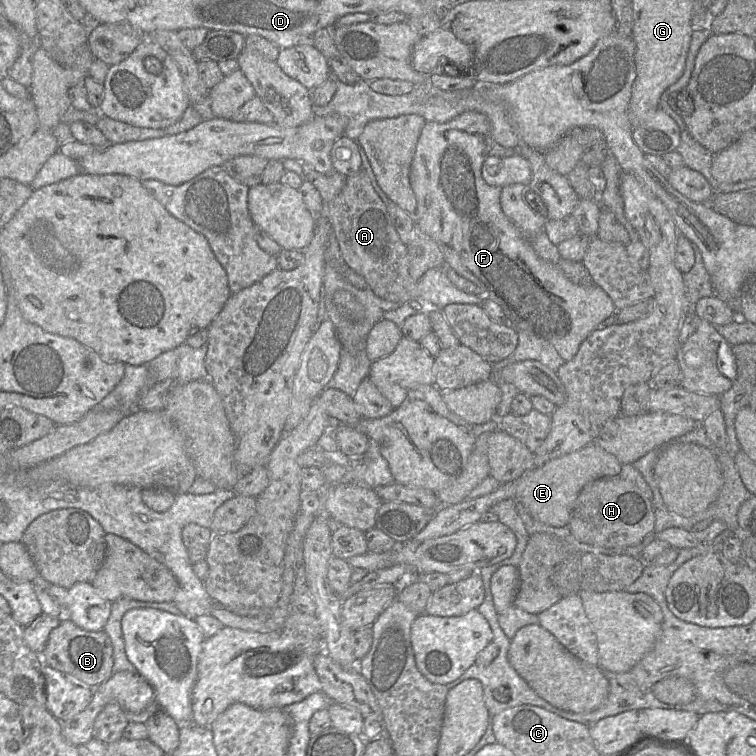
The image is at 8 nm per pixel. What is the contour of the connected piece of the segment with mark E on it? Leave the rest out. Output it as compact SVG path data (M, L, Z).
M592 442L575 452L552 459L541 467L527 470L517 479L514 499L522 504L535 520L554 527L566 526L570 520L575 500L582 488L595 479L619 475L621 467L622 464L617 457Z

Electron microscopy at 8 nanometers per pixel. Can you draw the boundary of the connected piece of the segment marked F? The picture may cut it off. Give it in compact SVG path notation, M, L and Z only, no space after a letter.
M466 111L463 112L462 114L458 115L457 117L453 118L452 120L446 122L446 123L437 123L437 122L427 122L424 125L419 140L417 142L417 146L416 146L416 150L415 150L415 154L414 154L414 158L411 164L411 169L410 169L410 183L411 183L411 187L413 189L413 192L415 194L416 200L417 200L417 207L416 207L416 211L415 213L412 215L415 221L415 224L417 226L419 226L419 228L421 230L423 230L427 235L429 235L440 247L440 249L442 250L444 257L445 257L445 266L447 268L452 268L454 269L457 273L459 273L461 276L463 276L464 278L470 280L471 282L473 282L474 284L476 284L477 286L481 287L482 289L485 290L485 296L490 298L491 300L495 301L497 304L499 304L501 306L501 308L503 309L505 315L508 317L509 321L510 321L510 325L512 325L516 330L528 330L531 331L533 333L535 333L536 335L539 335L541 337L543 337L544 339L546 339L548 342L550 342L553 347L556 349L556 351L558 352L558 354L560 355L560 357L564 360L564 361L569 361L571 359L573 359L573 357L576 355L576 353L579 350L579 347L581 345L581 343L598 327L603 326L603 323L605 322L606 319L608 319L616 310L614 303L612 301L612 299L610 298L610 296L599 286L595 285L595 284L591 284L591 285L587 285L587 286L581 286L578 284L573 283L569 278L567 278L567 276L563 273L563 271L559 268L559 266L557 264L551 263L545 259L540 258L533 246L532 246L532 242L530 239L528 239L527 237L525 237L522 232L516 227L516 225L504 214L502 208L501 208L501 204L500 204L500 196L501 196L501 192L502 192L502 188L498 187L498 186L491 186L488 183L485 182L485 180L482 177L482 166L483 163L485 162L485 160L489 157L497 157L497 158L504 158L505 156L507 156L510 152L515 152L513 150L509 150L503 146L501 146L500 144L498 144L494 138L492 137L492 133L491 133L491 123L489 118L480 112L477 111Z

